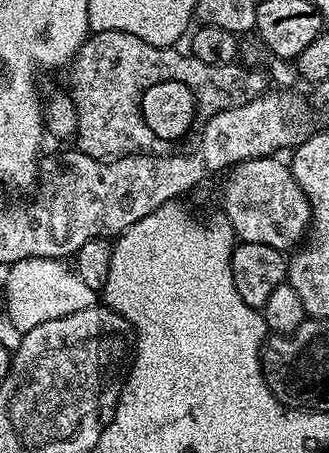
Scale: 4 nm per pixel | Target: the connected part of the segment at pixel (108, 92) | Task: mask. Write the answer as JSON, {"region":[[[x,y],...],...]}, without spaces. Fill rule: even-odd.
{"region":[[[118,30],[92,32],[70,62],[70,95],[77,110],[75,147],[95,160],[117,160],[123,156],[151,153],[157,139],[143,120],[139,104],[144,89],[155,83],[167,80],[185,83],[196,99],[197,113],[204,118],[222,110],[234,110],[236,106],[263,96],[269,87],[267,78],[256,68],[243,68],[240,62],[209,66],[180,50],[176,46],[150,46],[142,42],[142,38]]]}

